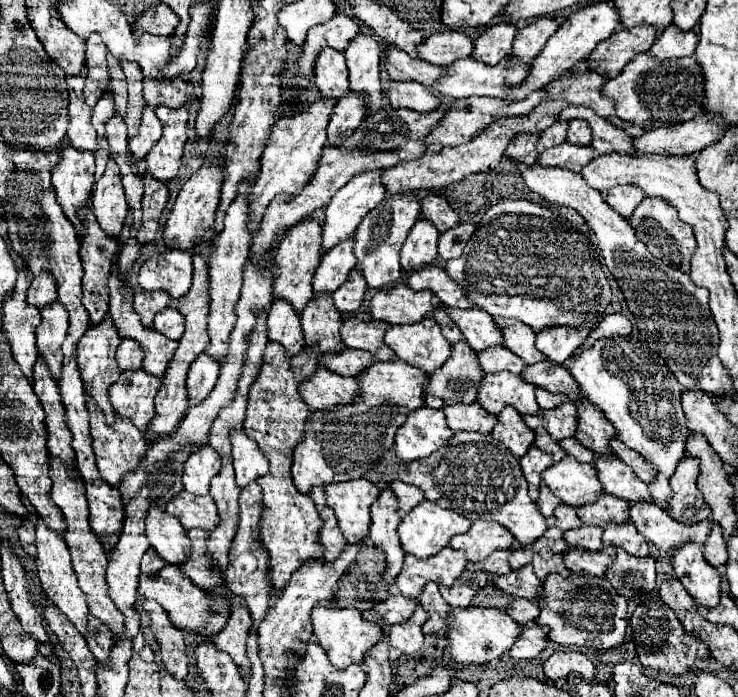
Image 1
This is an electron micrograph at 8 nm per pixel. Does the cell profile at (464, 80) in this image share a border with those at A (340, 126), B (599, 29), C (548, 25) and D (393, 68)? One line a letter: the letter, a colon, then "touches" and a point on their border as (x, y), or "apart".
A: apart
B: touches (519, 83)
C: touches (519, 59)
D: touches (438, 78)

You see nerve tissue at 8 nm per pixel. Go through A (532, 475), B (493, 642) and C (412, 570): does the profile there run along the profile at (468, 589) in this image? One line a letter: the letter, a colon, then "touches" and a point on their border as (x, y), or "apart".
A: apart
B: touches (461, 607)
C: touches (455, 579)

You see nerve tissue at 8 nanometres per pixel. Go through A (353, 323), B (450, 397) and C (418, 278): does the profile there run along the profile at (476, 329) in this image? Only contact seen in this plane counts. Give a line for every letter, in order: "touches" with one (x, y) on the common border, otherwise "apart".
A: apart
B: touches (469, 345)
C: touches (460, 308)

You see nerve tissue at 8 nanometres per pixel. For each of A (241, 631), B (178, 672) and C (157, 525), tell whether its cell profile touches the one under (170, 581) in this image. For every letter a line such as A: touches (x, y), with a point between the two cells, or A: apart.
A: touches (226, 623)
B: touches (166, 613)
C: touches (173, 564)

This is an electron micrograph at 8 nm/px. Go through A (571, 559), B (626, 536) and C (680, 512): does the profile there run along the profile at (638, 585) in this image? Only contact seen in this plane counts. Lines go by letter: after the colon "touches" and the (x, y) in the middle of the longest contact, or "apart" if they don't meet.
A: touches (612, 563)
B: touches (630, 553)
C: apart

